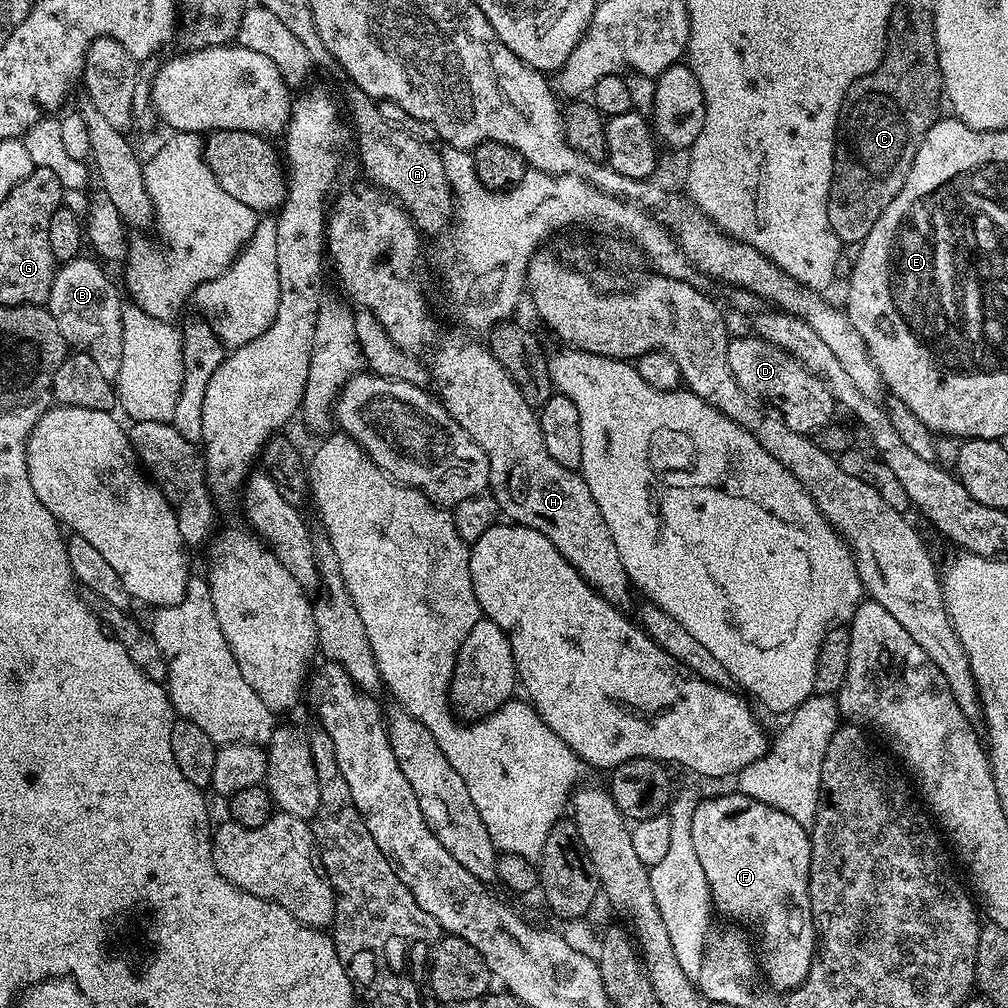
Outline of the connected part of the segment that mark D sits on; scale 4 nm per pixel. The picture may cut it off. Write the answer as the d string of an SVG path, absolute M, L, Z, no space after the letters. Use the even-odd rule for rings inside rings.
M747 335L728 341L728 361L738 386L757 401L777 408L790 430L816 434L833 423L835 416L832 415L838 412L838 405L828 387L778 346L766 342L758 335Z

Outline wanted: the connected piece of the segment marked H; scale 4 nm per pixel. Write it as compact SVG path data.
M446 340L432 356L432 380L436 383L437 389L435 388L435 391L438 393L438 399L444 405L448 414L456 419L458 426L462 426L462 430L466 430L466 434L470 434L470 438L474 438L474 442L478 442L478 446L482 446L482 450L488 456L490 495L502 505L503 515L509 521L546 534L546 538L550 538L550 542L554 542L556 549L566 558L566 562L570 562L570 566L574 566L578 570L580 577L606 602L617 606L625 606L624 604L630 603L632 596L634 597L632 581L629 580L626 570L622 566L622 558L618 558L618 546L614 546L614 538L610 538L610 526L606 526L606 518L602 518L602 510L598 510L598 502L594 502L594 494L590 494L590 486L586 486L586 482L579 471L566 466L558 466L558 462L554 462L554 458L550 458L550 454L546 450L546 442L542 442L542 430L540 429L540 418L537 409L530 407L526 402L526 398L522 398L518 386L514 386L510 374L496 361L494 354L488 351L483 343L471 344L468 340L460 342Z

